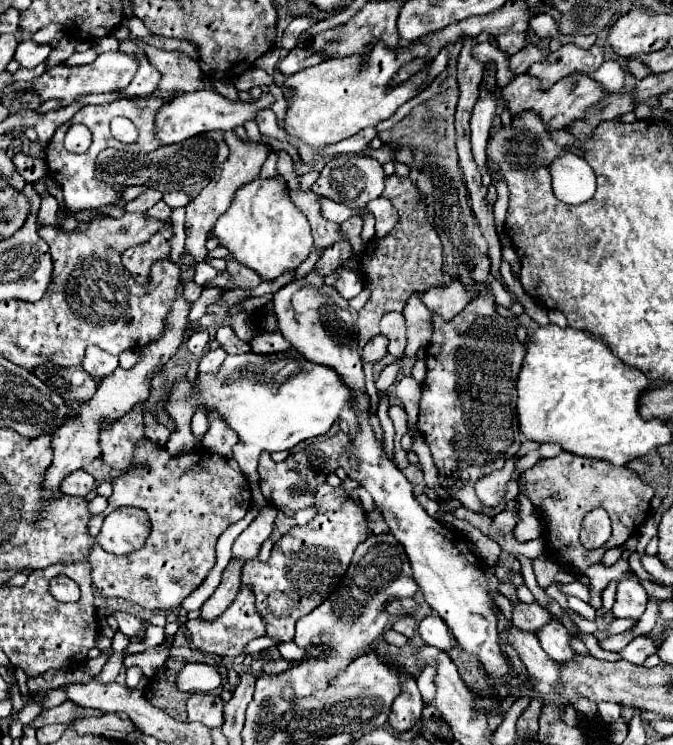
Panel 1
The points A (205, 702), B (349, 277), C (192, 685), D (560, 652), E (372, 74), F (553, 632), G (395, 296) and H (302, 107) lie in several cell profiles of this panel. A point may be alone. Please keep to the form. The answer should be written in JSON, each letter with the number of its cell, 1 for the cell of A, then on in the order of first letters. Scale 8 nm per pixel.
{"A":1,"B":2,"C":3,"D":4,"E":5,"F":4,"G":6,"H":5}

